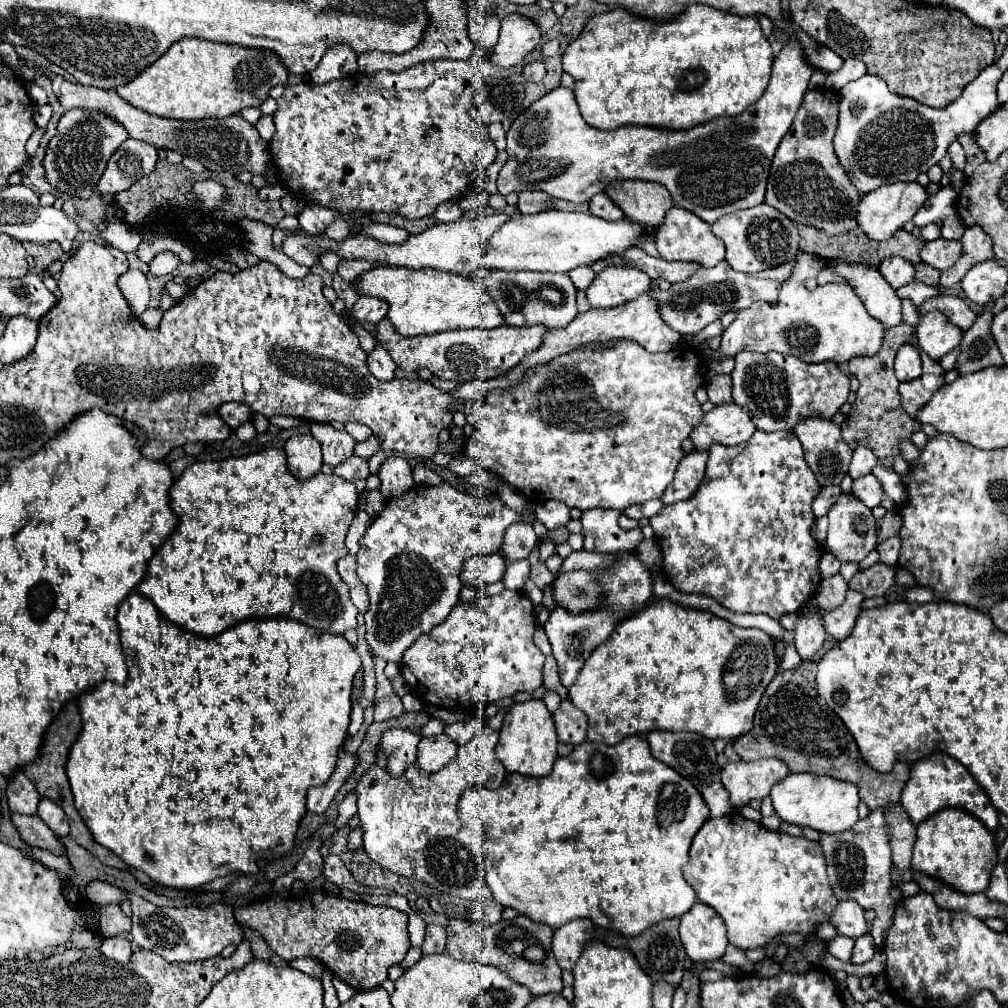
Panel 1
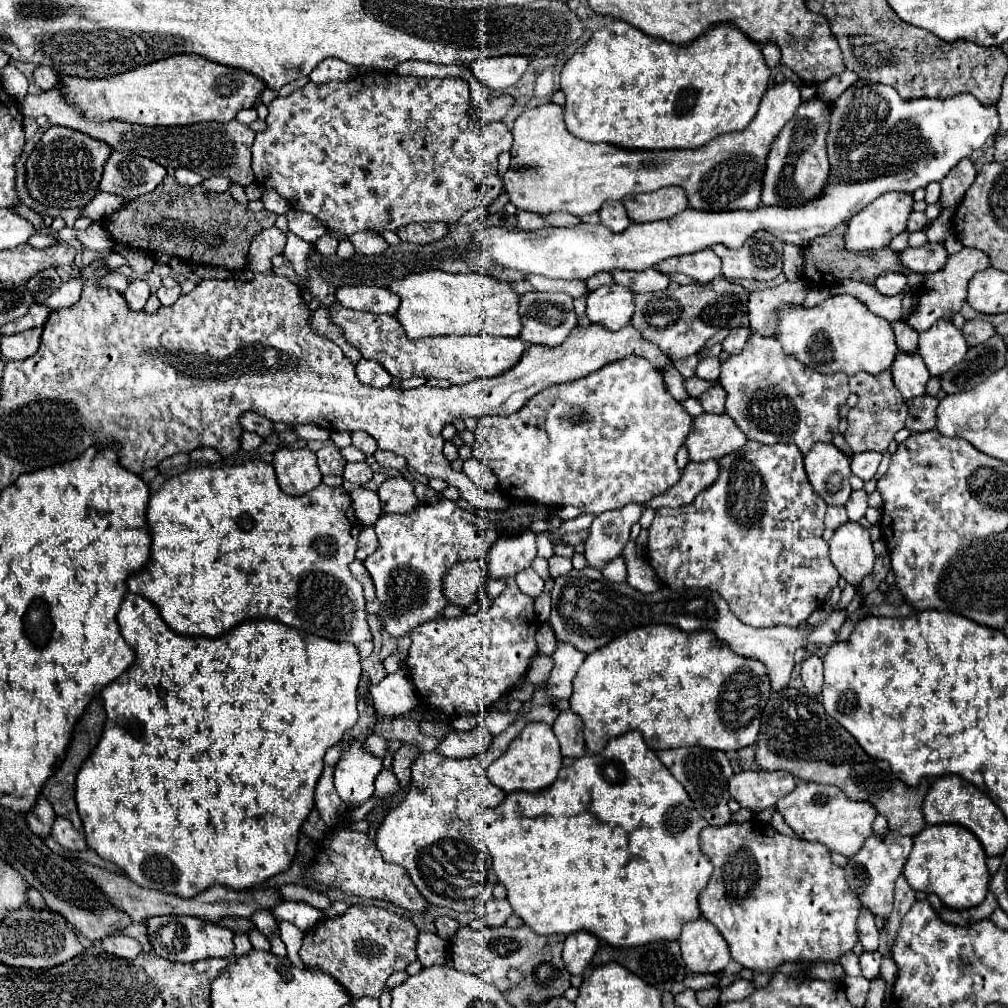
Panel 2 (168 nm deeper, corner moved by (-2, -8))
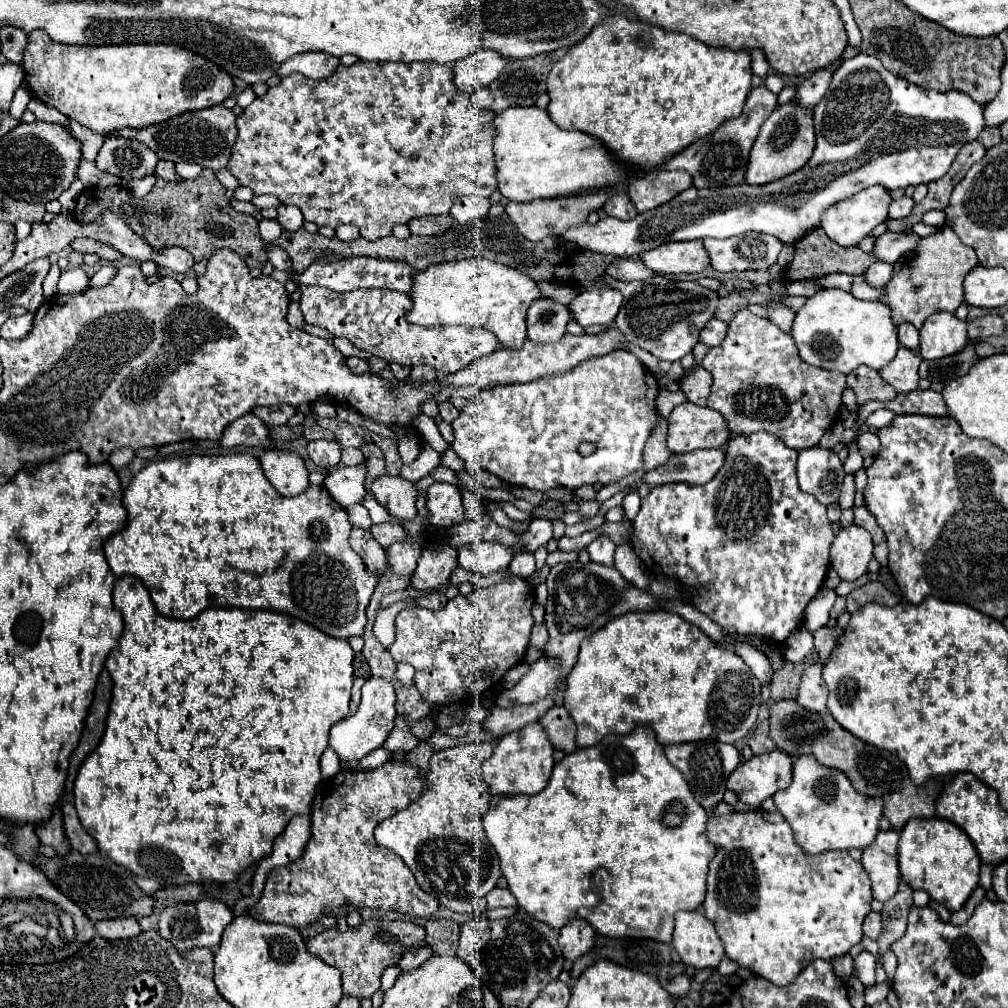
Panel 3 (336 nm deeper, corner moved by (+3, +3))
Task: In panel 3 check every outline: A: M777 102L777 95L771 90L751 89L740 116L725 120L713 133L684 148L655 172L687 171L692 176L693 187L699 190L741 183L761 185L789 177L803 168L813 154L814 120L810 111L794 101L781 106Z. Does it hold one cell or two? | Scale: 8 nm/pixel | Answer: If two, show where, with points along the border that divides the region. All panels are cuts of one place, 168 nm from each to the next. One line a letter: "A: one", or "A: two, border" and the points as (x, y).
A: two, border (778, 107), (762, 122), (752, 142), (744, 171), (744, 182)

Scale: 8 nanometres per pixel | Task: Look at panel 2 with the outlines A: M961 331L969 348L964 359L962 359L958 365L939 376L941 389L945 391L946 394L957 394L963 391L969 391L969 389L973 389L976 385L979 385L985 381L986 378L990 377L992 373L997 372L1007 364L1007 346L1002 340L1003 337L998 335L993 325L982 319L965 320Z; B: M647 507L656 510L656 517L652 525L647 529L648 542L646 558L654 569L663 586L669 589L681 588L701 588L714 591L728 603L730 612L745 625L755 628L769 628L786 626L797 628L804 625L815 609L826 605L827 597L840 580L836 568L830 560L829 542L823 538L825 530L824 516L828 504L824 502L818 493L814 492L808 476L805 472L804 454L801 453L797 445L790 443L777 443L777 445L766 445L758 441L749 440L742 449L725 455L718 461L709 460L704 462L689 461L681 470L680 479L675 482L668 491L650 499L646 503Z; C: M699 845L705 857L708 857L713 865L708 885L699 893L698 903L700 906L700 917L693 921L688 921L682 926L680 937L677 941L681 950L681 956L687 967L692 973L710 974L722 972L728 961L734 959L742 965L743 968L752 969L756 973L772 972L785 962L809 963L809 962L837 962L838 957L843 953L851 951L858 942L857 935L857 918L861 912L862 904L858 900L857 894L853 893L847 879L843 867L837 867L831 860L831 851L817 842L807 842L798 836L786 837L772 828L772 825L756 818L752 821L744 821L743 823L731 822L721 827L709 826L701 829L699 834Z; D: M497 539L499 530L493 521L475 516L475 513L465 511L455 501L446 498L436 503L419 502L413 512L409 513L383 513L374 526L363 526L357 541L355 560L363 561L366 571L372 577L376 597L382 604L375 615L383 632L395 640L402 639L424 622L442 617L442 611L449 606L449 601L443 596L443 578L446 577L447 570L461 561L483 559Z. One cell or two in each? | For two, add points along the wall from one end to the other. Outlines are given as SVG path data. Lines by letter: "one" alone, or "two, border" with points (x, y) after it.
A: two, border (996, 333), (984, 342), (969, 347)
B: two, border (718, 461), (716, 479), (689, 503), (676, 507), (658, 508), (656, 510)
C: two, border (701, 914), (723, 936), (731, 957)
D: two, border (373, 526), (373, 531), (377, 537), (377, 546), (363, 562)

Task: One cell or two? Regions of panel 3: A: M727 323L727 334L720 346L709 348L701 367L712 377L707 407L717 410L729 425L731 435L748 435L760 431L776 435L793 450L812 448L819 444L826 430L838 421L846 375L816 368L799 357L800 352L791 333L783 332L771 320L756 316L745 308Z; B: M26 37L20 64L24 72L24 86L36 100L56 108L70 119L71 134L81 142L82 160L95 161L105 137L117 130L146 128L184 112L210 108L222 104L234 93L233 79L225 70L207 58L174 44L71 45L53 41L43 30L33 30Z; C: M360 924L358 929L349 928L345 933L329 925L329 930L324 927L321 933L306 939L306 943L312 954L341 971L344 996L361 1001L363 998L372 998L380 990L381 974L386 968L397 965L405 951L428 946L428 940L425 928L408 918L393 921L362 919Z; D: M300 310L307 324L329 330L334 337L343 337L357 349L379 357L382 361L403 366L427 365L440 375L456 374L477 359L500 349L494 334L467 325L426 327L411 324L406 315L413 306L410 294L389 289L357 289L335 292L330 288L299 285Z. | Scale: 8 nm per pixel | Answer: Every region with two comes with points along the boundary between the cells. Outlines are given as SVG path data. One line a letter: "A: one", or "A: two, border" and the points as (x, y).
A: one
B: two, border (70, 120), (76, 120), (87, 128), (105, 136)
C: one
D: one

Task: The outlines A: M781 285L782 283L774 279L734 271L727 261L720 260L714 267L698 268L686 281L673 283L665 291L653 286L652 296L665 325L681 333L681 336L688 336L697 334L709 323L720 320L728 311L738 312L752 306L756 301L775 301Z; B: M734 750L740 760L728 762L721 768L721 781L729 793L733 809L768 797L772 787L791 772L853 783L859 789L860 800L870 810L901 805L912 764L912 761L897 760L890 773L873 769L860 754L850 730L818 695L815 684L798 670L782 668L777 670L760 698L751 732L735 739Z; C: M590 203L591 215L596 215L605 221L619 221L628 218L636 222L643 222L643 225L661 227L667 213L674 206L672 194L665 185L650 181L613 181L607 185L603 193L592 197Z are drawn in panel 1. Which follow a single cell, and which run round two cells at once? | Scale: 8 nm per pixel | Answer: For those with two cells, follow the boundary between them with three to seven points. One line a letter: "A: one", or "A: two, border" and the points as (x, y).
A: one
B: two, border (740, 760), (750, 761), (764, 757), (775, 757), (779, 758), (790, 772)
C: two, border (603, 193), (622, 211), (625, 217)

